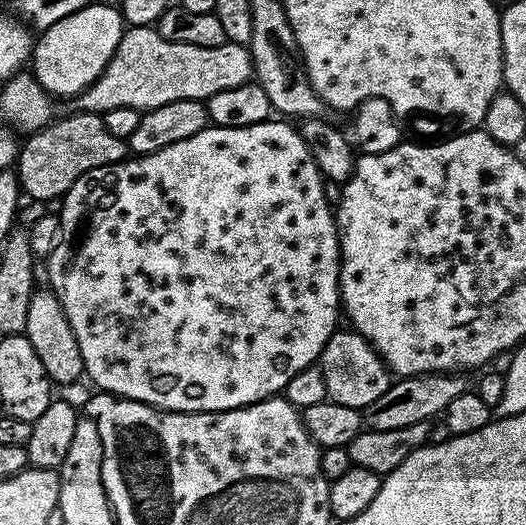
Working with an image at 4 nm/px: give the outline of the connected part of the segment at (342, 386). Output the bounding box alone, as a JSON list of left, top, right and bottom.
[317,329,392,409]

